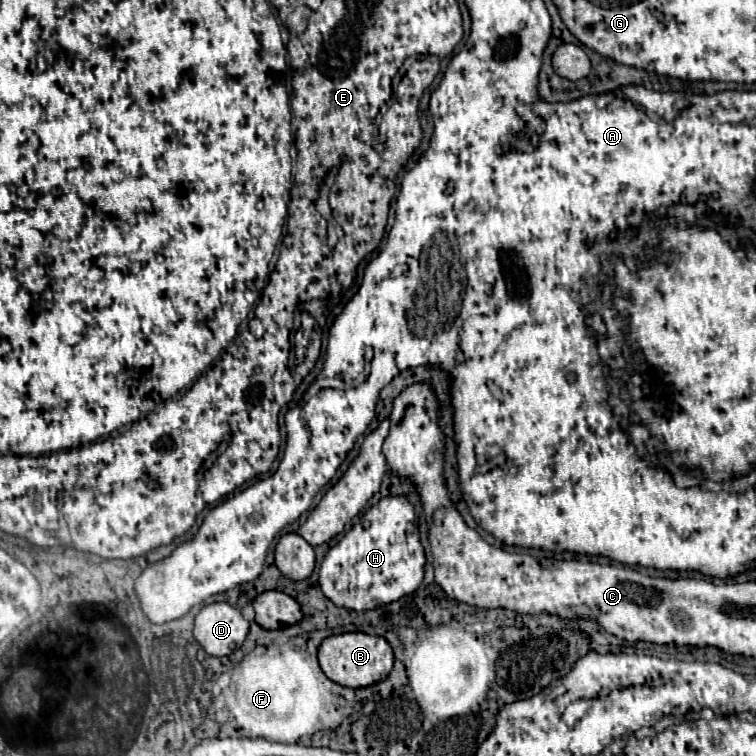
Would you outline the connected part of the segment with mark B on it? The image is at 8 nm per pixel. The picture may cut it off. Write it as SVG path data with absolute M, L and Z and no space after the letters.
M362 632L352 634L340 634L340 636L328 636L322 640L318 648L318 662L322 672L336 684L346 688L366 688L380 680L384 680L394 662L394 654L390 644L380 636L368 636Z

